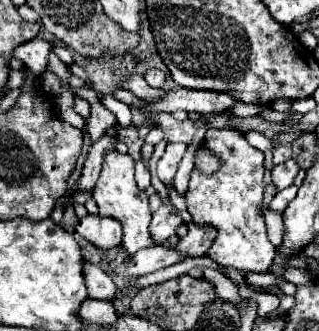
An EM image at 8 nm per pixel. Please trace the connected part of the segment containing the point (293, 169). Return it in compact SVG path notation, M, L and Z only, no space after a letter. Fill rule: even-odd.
M292 158L286 160L286 162L282 162L282 164L276 164L276 166L272 168L272 182L274 182L276 190L282 190L282 188L292 186L298 170L300 170L300 168L298 168L296 160L292 160Z

